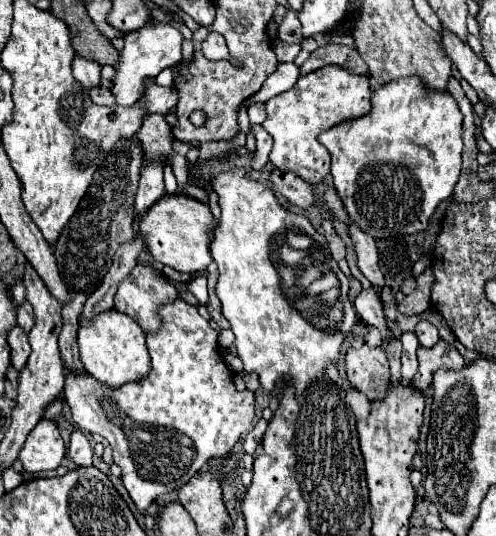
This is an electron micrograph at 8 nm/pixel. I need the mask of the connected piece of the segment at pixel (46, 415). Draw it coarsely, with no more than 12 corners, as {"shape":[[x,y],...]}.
{"shape":[[62,395],[56,397],[44,409],[42,419],[52,421],[54,425],[64,419]]}

